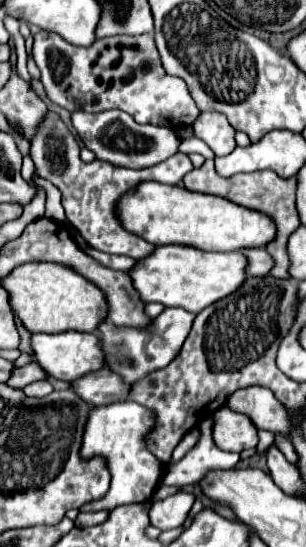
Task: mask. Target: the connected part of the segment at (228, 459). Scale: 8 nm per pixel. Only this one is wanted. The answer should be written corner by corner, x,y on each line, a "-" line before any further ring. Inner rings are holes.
210,418
200,422
202,436
200,436
198,444
182,460
168,464
164,468
164,478
160,484
184,488
188,484
198,482
212,468
220,468
220,470
236,468
236,464
240,462
240,454
222,452
220,448
216,448
212,444
212,430
210,428
212,428

